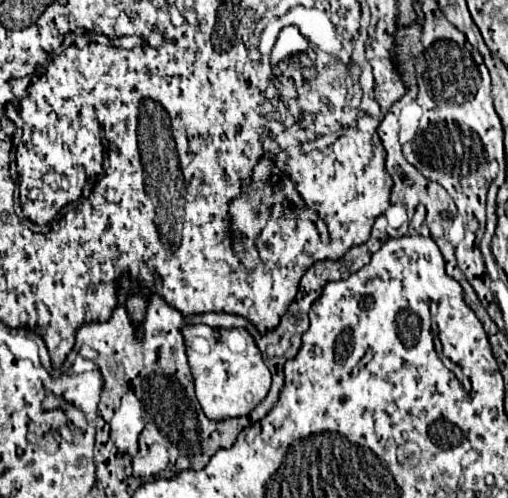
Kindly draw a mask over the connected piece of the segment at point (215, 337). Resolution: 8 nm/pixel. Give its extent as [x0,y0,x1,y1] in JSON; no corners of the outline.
[184,326,270,422]

